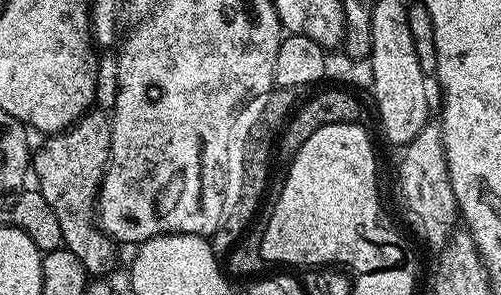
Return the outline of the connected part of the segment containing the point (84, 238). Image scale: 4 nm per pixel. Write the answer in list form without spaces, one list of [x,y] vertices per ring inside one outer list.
[[[88,111],[70,129],[48,136],[43,146],[34,150],[30,168],[37,192],[53,207],[57,223],[61,223],[63,245],[86,267],[92,278],[99,279],[115,265],[116,242],[97,224],[99,184],[111,158],[111,122],[108,114]]]

